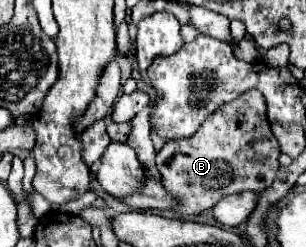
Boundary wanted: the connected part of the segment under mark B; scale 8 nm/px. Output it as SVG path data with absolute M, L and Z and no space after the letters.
M249 90L239 98L235 98L233 102L223 104L209 118L209 122L203 122L203 126L191 138L167 142L157 152L157 168L163 176L161 184L181 202L175 212L179 216L189 216L211 210L225 196L245 190L253 190L253 192L267 190L273 184L273 178L279 170L279 154L281 154L279 142L271 132L269 120L265 118L265 98L259 90Z

